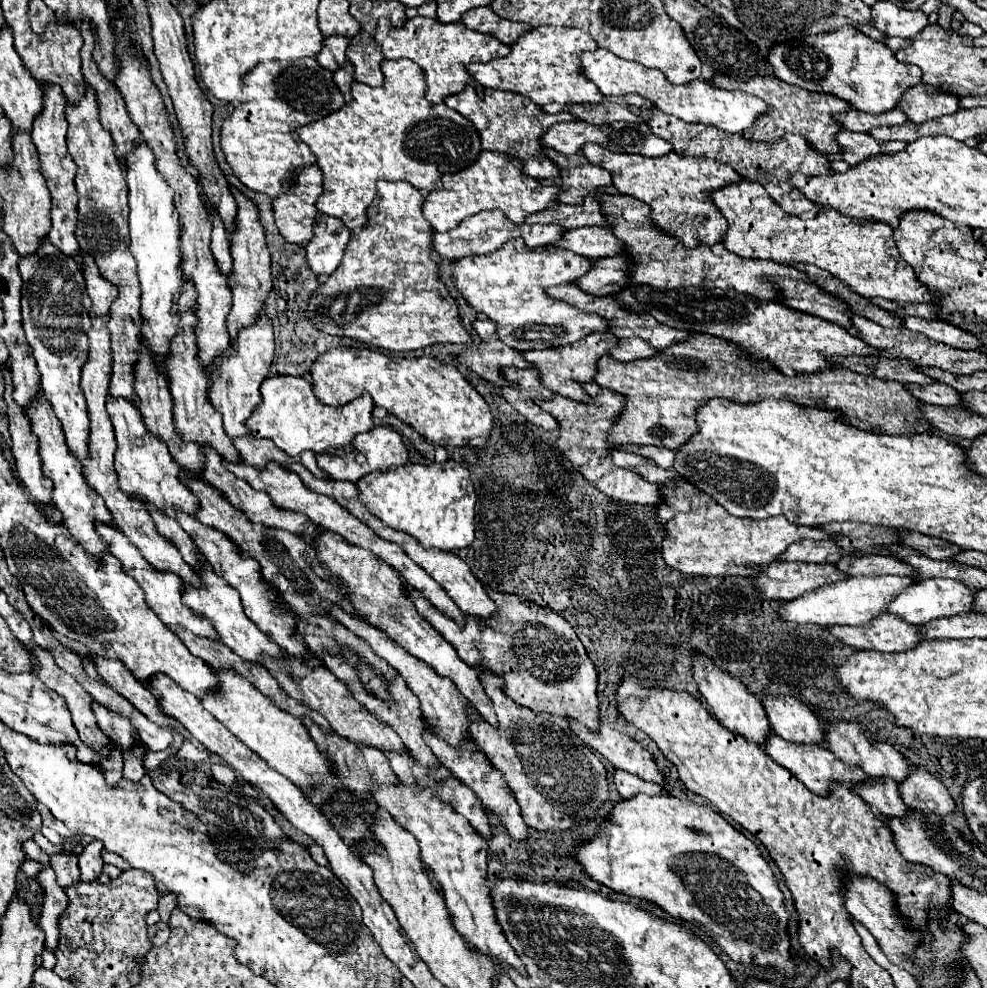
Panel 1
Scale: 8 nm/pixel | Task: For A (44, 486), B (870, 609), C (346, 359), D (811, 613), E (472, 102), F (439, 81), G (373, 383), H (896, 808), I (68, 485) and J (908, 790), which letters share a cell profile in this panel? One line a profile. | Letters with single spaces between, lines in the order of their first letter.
A
B D
C G
E
F
H
I
J

